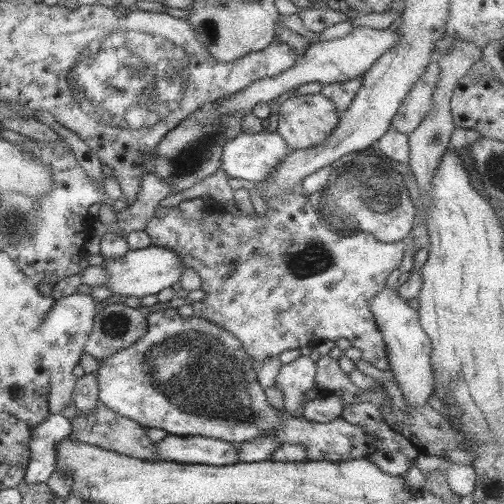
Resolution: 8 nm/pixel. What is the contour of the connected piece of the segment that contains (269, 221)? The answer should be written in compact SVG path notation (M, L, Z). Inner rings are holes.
M302 181L296 182L290 190L284 190L282 194L272 196L272 198L266 198L266 196L264 196L264 193L266 193L262 192L264 185L268 184L256 183L255 185L260 191L260 194L262 194L267 206L266 214L262 217L257 214L257 218L252 218L244 214L241 210L238 210L234 214L228 212L226 208L218 204L217 207L206 208L203 220L194 220L192 218L186 218L177 207L164 208L158 206L155 210L155 216L148 221L145 231L146 234L152 238L152 245L174 250L184 266L194 270L200 275L200 278L203 279L201 290L206 292L206 297L204 297L202 301L192 303L192 308L194 309L193 316L208 320L208 322L212 322L216 324L216 326L230 331L230 334L238 338L242 344L242 348L246 350L248 358L254 361L255 364L257 364L257 362L266 362L266 360L270 360L270 358L274 358L274 356L280 356L280 354L286 352L286 350L312 346L313 344L325 340L336 341L339 338L346 338L346 340L350 341L351 346L355 346L362 351L361 358L366 360L366 362L370 362L374 368L378 368L378 370L390 370L390 361L388 361L388 353L386 353L386 343L384 343L383 334L378 328L376 316L374 316L372 310L370 310L370 299L372 299L374 295L378 295L378 293L386 287L388 276L401 266L406 252L407 240L400 240L400 242L380 242L369 231L348 236L340 235L338 231L332 231L332 229L329 229L324 222L322 222L320 213L314 210L310 204L309 198L304 194Z

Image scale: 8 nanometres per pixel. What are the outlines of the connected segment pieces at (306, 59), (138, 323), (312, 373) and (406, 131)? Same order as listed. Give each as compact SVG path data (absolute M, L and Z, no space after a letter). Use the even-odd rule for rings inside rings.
M358 27L340 38L328 39L326 42L312 43L302 57L299 57L293 68L288 68L274 77L266 77L259 81L254 81L244 90L238 91L234 97L226 99L222 103L220 112L222 115L230 115L233 112L252 112L253 106L266 104L274 100L277 96L284 94L292 88L297 88L301 84L308 82L319 82L321 85L332 84L334 82L344 82L363 76L387 51L397 46L401 36L390 29L375 30L374 28Z
M121 302L110 303L97 312L94 318L92 334L88 336L83 352L91 354L94 358L101 361L134 344L146 334L147 330L147 314L140 312L140 307L132 308Z
M301 355L296 360L282 365L275 384L282 390L284 408L295 417L302 417L306 390L315 385L317 364L309 356Z
M438 59L430 62L422 77L418 78L414 87L410 89L410 94L402 101L391 123L391 126L402 135L408 136L414 132L428 115L432 108L432 94L436 90L440 71Z

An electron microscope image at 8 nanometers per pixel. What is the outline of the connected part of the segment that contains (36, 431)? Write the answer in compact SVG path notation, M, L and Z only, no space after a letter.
M62 413L50 414L42 424L32 428L32 454L23 481L46 483L56 469L56 445L72 432L70 419Z

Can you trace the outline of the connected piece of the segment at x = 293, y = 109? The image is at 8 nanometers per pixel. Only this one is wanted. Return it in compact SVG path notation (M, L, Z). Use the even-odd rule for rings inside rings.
M321 92L315 94L293 95L282 102L279 108L277 134L286 141L290 150L304 150L322 144L340 123L336 104Z

